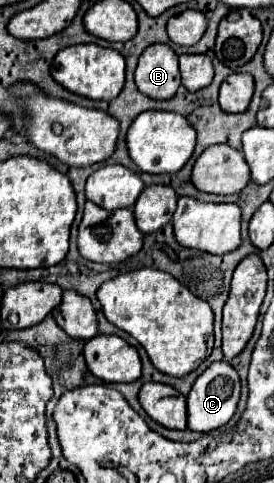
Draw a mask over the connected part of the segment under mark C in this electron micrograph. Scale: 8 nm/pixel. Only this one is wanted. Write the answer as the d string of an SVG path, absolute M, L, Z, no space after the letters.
M227 361L211 363L193 383L191 393L187 395L187 425L191 431L199 433L209 433L215 431L217 427L225 425L237 411L239 403L239 393L241 393L241 379L235 367Z

